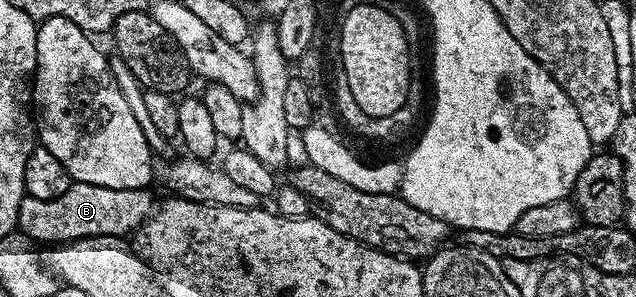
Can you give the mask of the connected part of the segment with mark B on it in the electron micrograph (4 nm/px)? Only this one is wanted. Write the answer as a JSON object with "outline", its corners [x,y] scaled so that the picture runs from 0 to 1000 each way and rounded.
{"outline":[[[115,616],[104,643],[104,657],[91,657],[91,670],[53,670],[38,660],[28,710],[25,754],[30,781],[50,801],[52,815],[75,811],[69,818],[105,818],[135,805],[137,798],[173,798],[178,805],[200,801],[200,785],[208,785],[222,768],[242,714],[237,646],[233,636],[175,636],[153,623],[129,623]]]}

